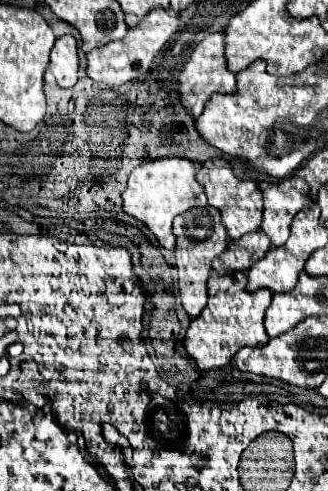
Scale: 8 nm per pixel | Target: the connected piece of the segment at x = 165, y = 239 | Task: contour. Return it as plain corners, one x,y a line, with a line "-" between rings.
188,158
152,160
148,164
134,168
134,172
128,178
128,186
122,194
124,212
144,222
156,234
158,242
168,250
174,250
176,246
176,236
172,234
172,220
178,214
188,212
188,208
206,206
204,186
200,186
196,180
198,168
200,164

